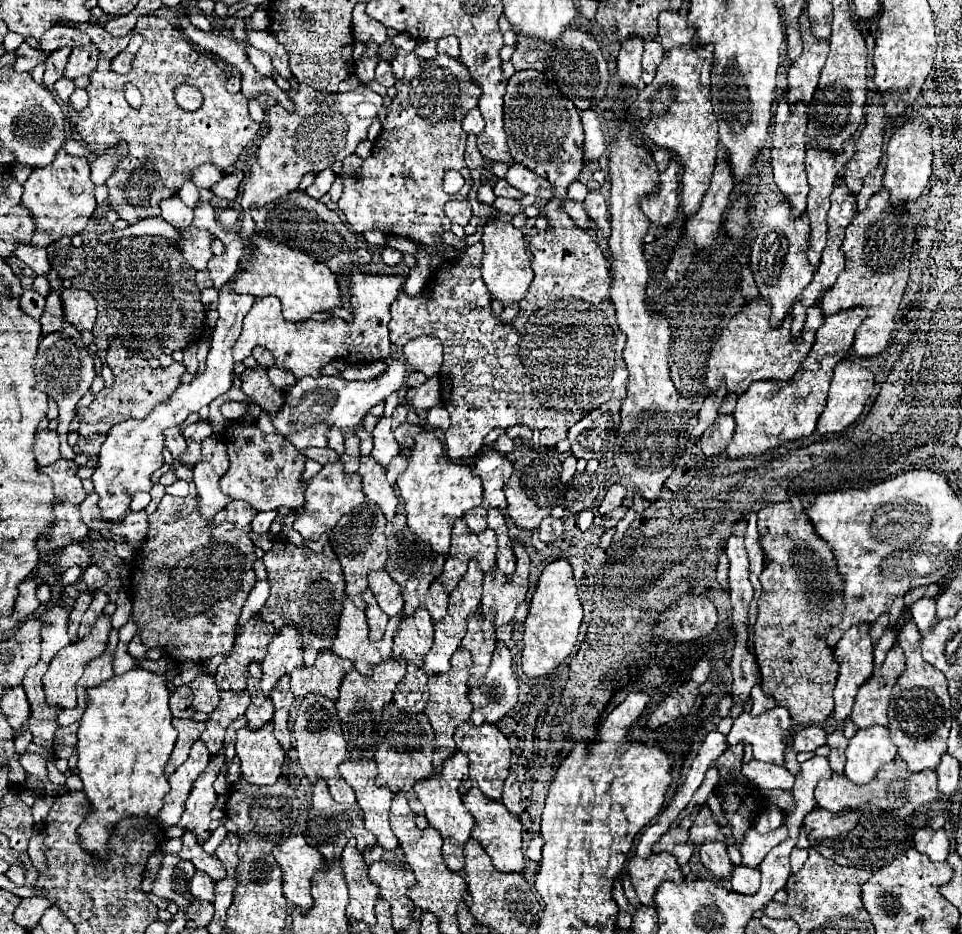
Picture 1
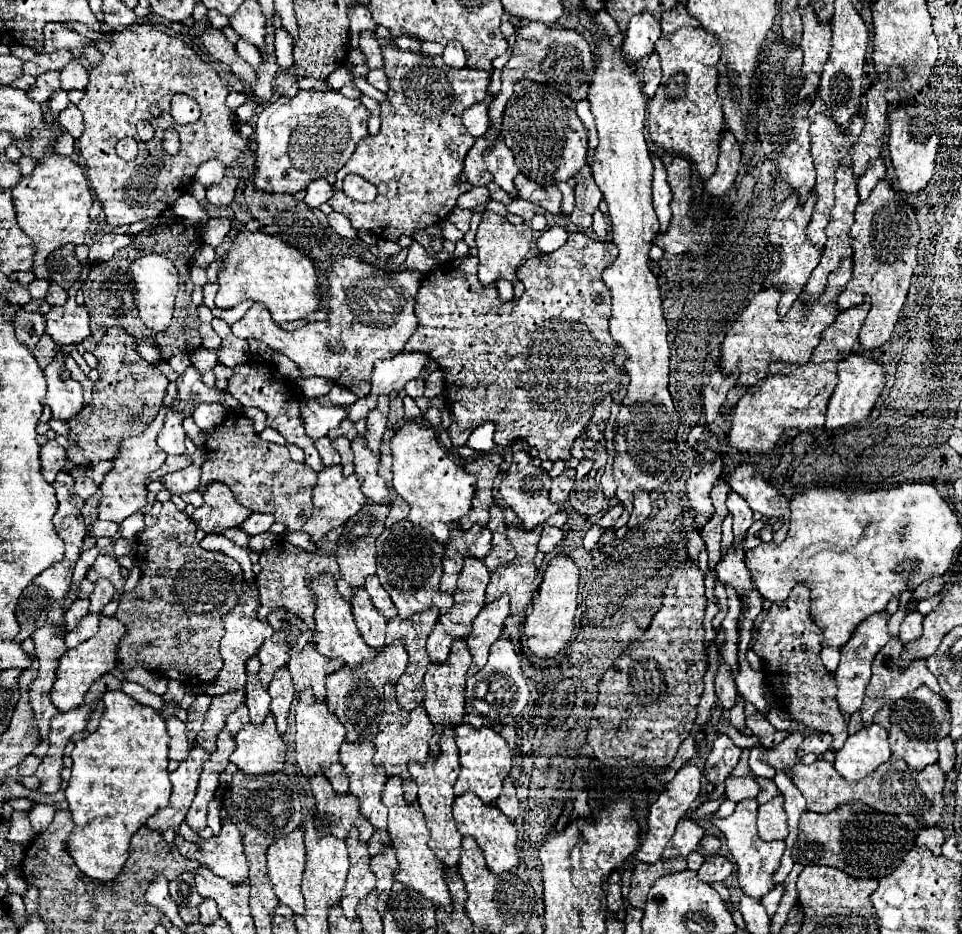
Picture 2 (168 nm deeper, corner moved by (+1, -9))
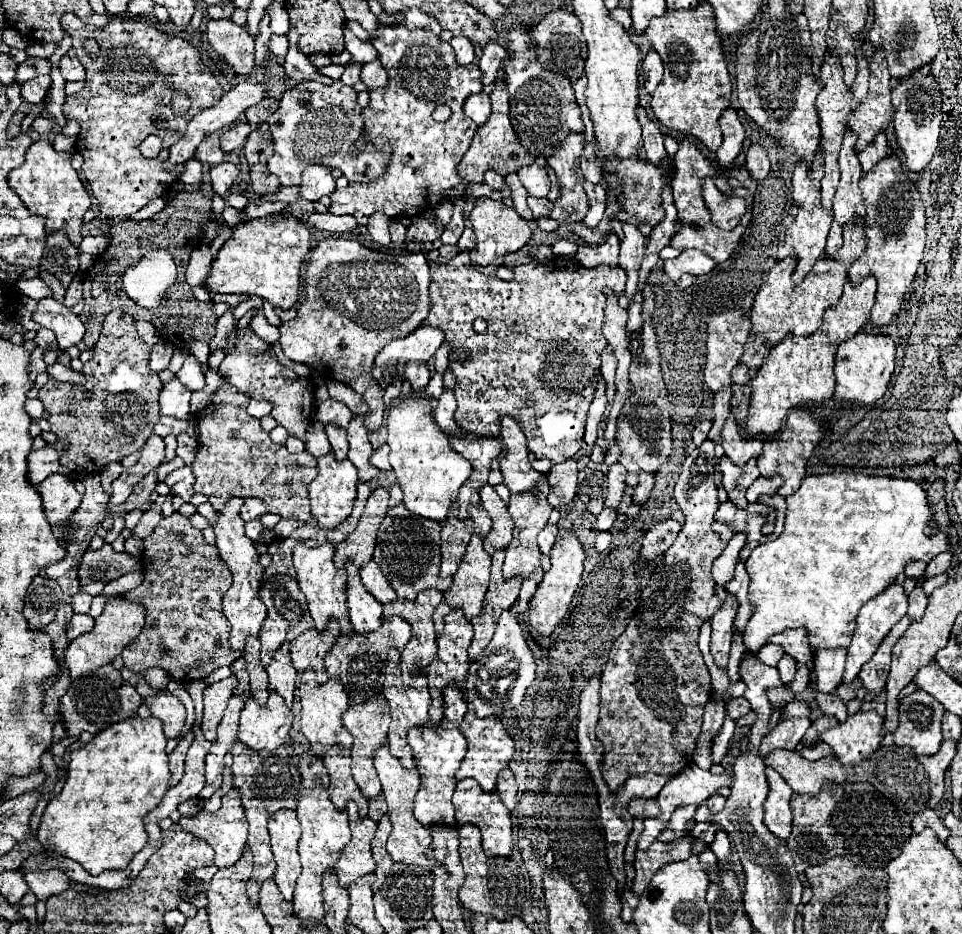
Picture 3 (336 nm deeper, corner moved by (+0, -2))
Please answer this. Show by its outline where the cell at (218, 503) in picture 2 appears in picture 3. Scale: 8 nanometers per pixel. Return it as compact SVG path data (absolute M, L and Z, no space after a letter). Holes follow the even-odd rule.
M233 497L225 503L225 507L221 511L217 511L217 521L211 525L215 531L215 539L217 539L217 549L221 551L223 561L229 565L231 573L233 573L233 585L231 589L225 593L223 599L223 615L227 617L227 621L231 623L231 637L229 637L229 647L233 651L243 651L245 649L245 639L251 635L259 635L261 625L267 617L267 609L259 597L259 583L261 583L261 575L263 575L263 567L259 565L259 553L253 545L253 541L245 535L245 521L239 515L239 509L243 505L241 497Z

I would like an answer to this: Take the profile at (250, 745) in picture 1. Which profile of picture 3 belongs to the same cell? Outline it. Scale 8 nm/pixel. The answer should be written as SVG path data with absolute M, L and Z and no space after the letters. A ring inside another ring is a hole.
M275 691L269 693L265 707L259 707L253 699L247 699L239 721L239 743L255 751L273 751L289 743L291 721L291 709L285 707L283 699Z

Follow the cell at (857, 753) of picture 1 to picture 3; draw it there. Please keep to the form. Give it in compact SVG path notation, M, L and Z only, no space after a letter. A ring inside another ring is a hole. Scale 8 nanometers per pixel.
M859 711L847 717L845 723L833 727L823 741L833 749L839 763L859 765L881 747L883 723L885 719L875 711Z

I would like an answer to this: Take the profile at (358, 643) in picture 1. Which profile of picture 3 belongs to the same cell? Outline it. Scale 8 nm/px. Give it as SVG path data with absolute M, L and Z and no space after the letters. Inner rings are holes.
M297 545L293 551L293 563L295 563L295 571L297 571L297 581L301 591L307 597L307 607L311 617L315 619L315 627L317 631L325 631L331 617L339 623L341 633L343 635L353 635L353 625L347 616L347 597L345 589L347 585L347 573L345 569L335 569L333 565L333 545L321 545L321 547L305 547L305 545Z

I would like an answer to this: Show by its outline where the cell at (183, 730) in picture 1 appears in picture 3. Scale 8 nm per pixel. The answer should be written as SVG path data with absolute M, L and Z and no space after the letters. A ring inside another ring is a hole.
M167 693L167 695L147 697L145 703L151 707L153 717L161 717L165 737L177 739L181 735L181 729L185 727L185 707L181 705L181 701L171 693Z

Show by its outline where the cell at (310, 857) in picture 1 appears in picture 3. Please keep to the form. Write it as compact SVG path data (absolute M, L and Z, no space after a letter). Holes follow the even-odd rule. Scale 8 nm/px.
M277 811L269 819L269 835L271 835L271 851L275 855L277 871L275 883L287 901L293 899L295 881L301 875L299 863L299 837L301 825L295 811Z

